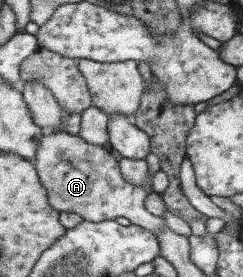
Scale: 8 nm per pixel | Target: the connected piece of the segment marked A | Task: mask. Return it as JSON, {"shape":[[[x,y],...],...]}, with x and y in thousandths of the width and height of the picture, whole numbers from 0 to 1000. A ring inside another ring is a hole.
{"shape":[[[263,473],[181,480],[132,578],[156,653],[189,690],[198,740],[247,765],[321,773],[337,794],[412,805],[502,783],[543,812],[621,838],[638,856],[679,819],[667,783],[626,780],[593,755],[609,675],[551,675],[502,646],[490,592],[412,523],[350,509]]]}

